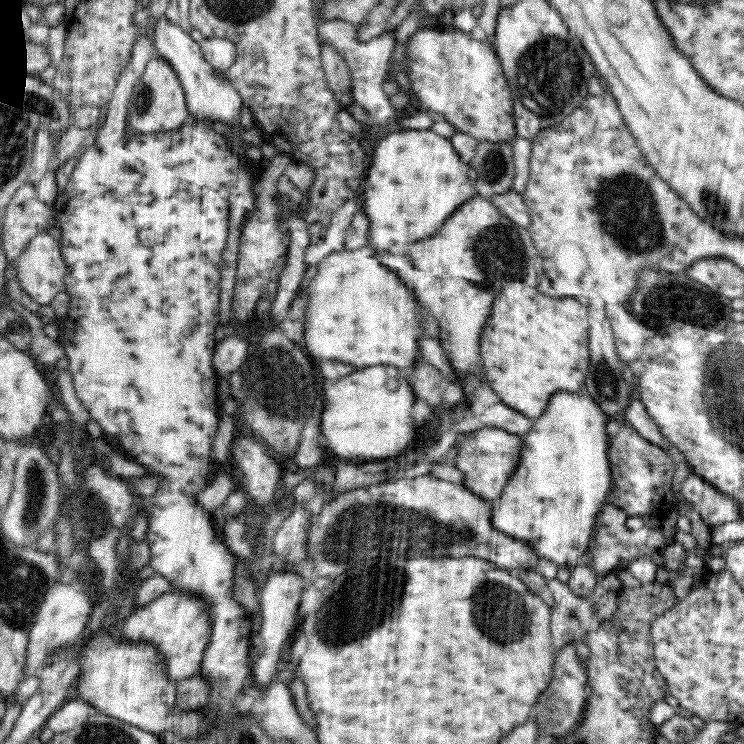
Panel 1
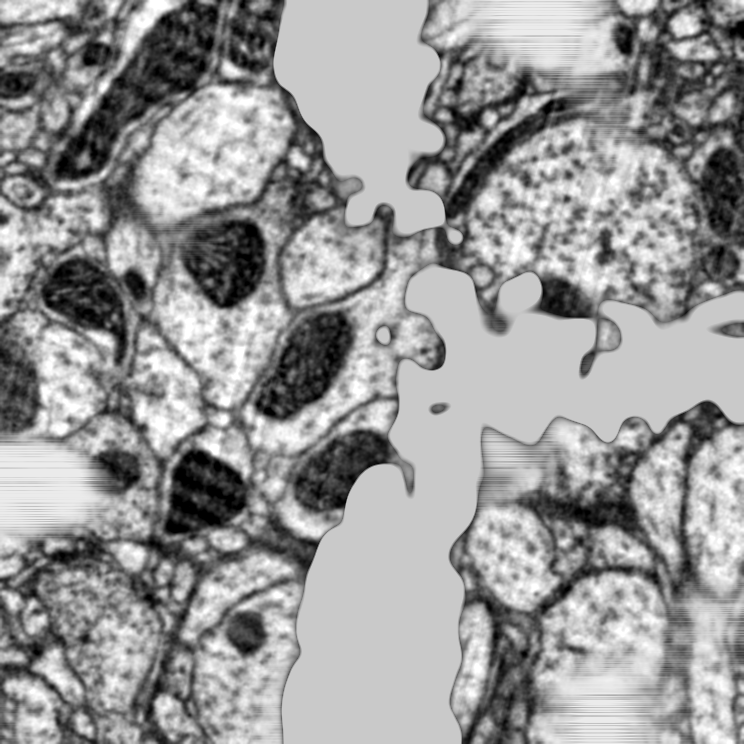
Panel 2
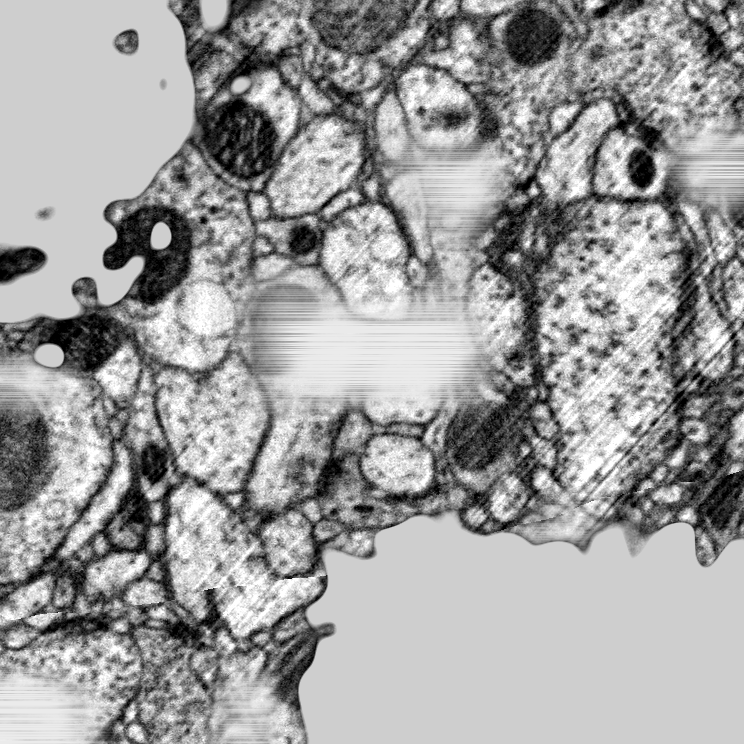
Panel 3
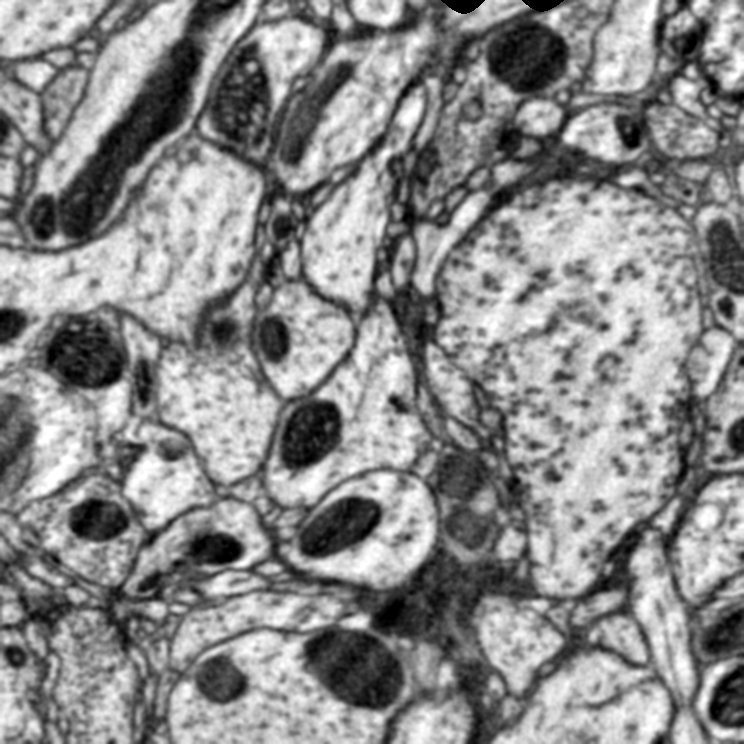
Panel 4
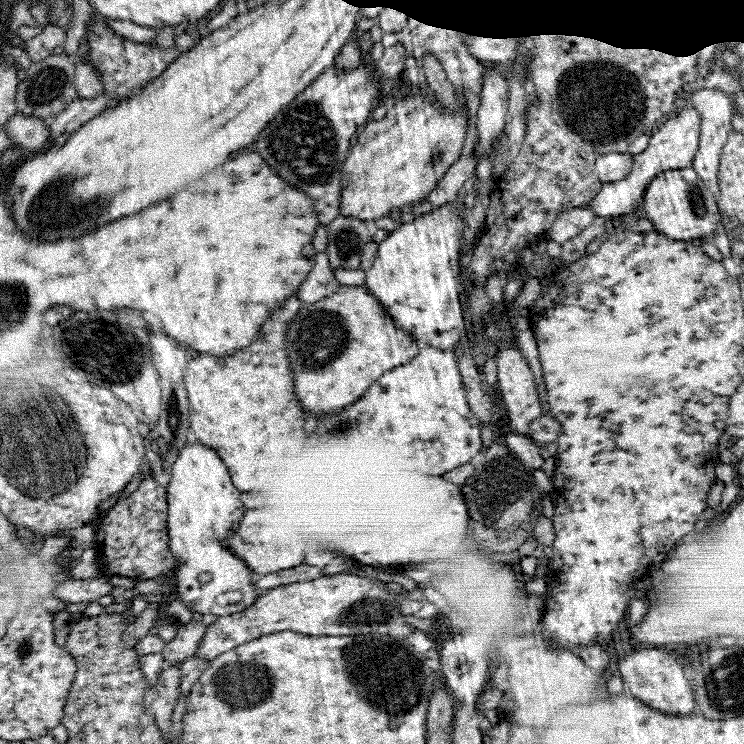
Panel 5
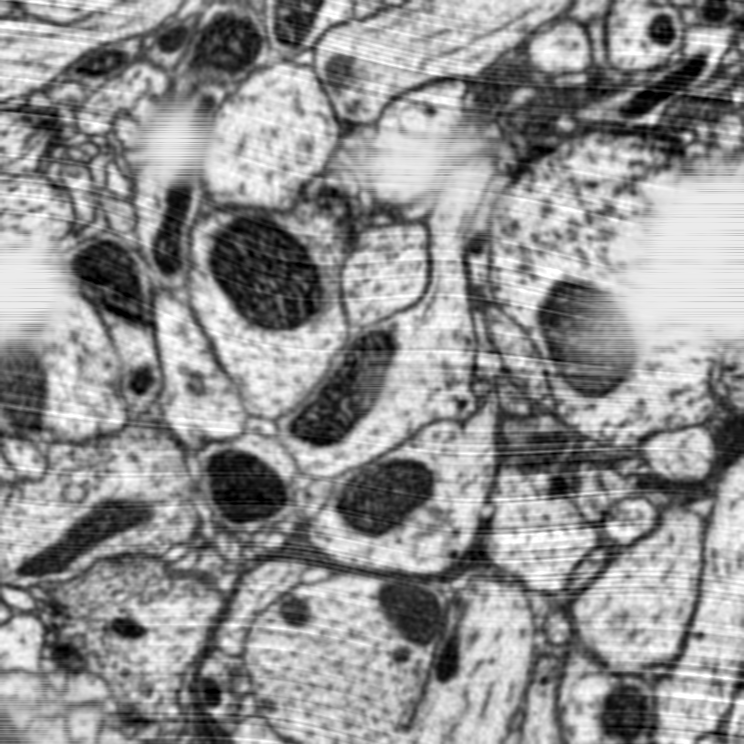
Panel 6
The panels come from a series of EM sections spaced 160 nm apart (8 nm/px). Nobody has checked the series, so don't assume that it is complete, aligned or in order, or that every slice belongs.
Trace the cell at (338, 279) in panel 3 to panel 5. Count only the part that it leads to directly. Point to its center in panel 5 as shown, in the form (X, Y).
(415, 280)

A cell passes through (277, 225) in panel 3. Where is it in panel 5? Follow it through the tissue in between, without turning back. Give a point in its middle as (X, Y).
(346, 237)

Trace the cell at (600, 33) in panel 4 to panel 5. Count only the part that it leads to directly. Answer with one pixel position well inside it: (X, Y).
(675, 144)

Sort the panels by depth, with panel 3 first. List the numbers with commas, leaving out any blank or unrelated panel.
3, 1, 5, 4, 2, 6

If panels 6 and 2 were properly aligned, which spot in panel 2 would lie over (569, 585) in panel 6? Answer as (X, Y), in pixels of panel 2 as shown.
(535, 586)

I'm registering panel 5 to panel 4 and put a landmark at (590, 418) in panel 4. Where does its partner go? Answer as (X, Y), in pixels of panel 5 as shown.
(635, 438)

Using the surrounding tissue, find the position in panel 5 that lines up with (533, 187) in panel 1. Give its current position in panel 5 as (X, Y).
(292, 260)

